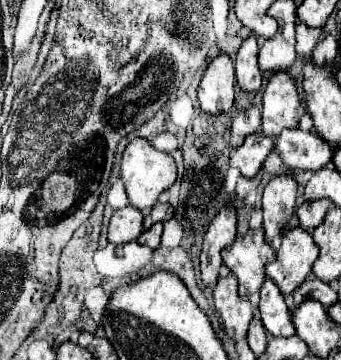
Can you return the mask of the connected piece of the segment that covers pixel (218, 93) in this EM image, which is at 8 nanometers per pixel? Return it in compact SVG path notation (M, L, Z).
M219 55L207 67L199 85L201 109L209 115L227 113L235 101L235 67L227 55Z

